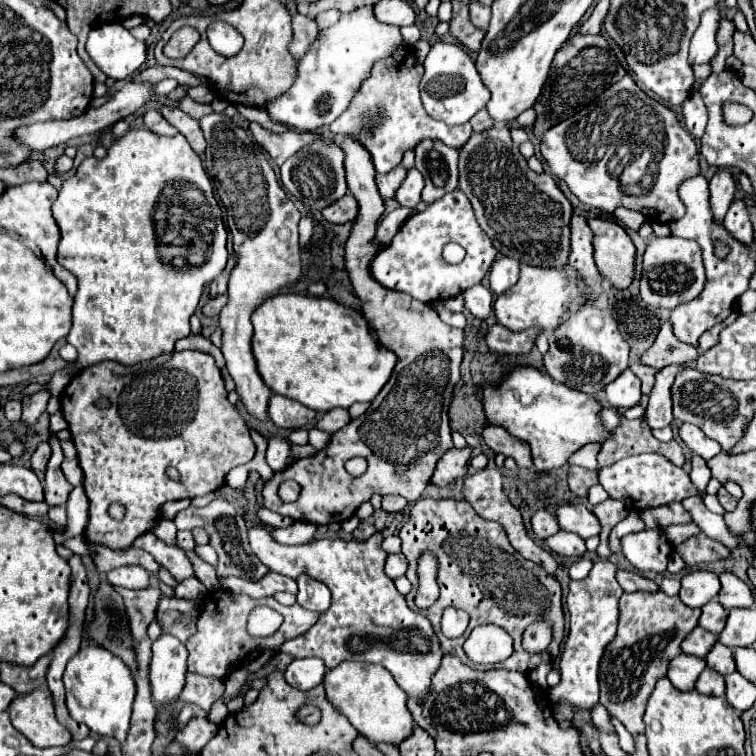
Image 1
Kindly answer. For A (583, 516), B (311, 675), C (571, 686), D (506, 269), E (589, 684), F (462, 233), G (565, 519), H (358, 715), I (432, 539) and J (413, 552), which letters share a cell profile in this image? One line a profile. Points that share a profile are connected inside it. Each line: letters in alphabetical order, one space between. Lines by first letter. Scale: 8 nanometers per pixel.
A G
B
C E
D
F
H
I J

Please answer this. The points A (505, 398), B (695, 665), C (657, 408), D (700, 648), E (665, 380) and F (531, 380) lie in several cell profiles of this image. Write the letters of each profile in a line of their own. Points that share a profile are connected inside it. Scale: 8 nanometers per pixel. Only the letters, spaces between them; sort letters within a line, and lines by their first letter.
A F
B
C E
D

